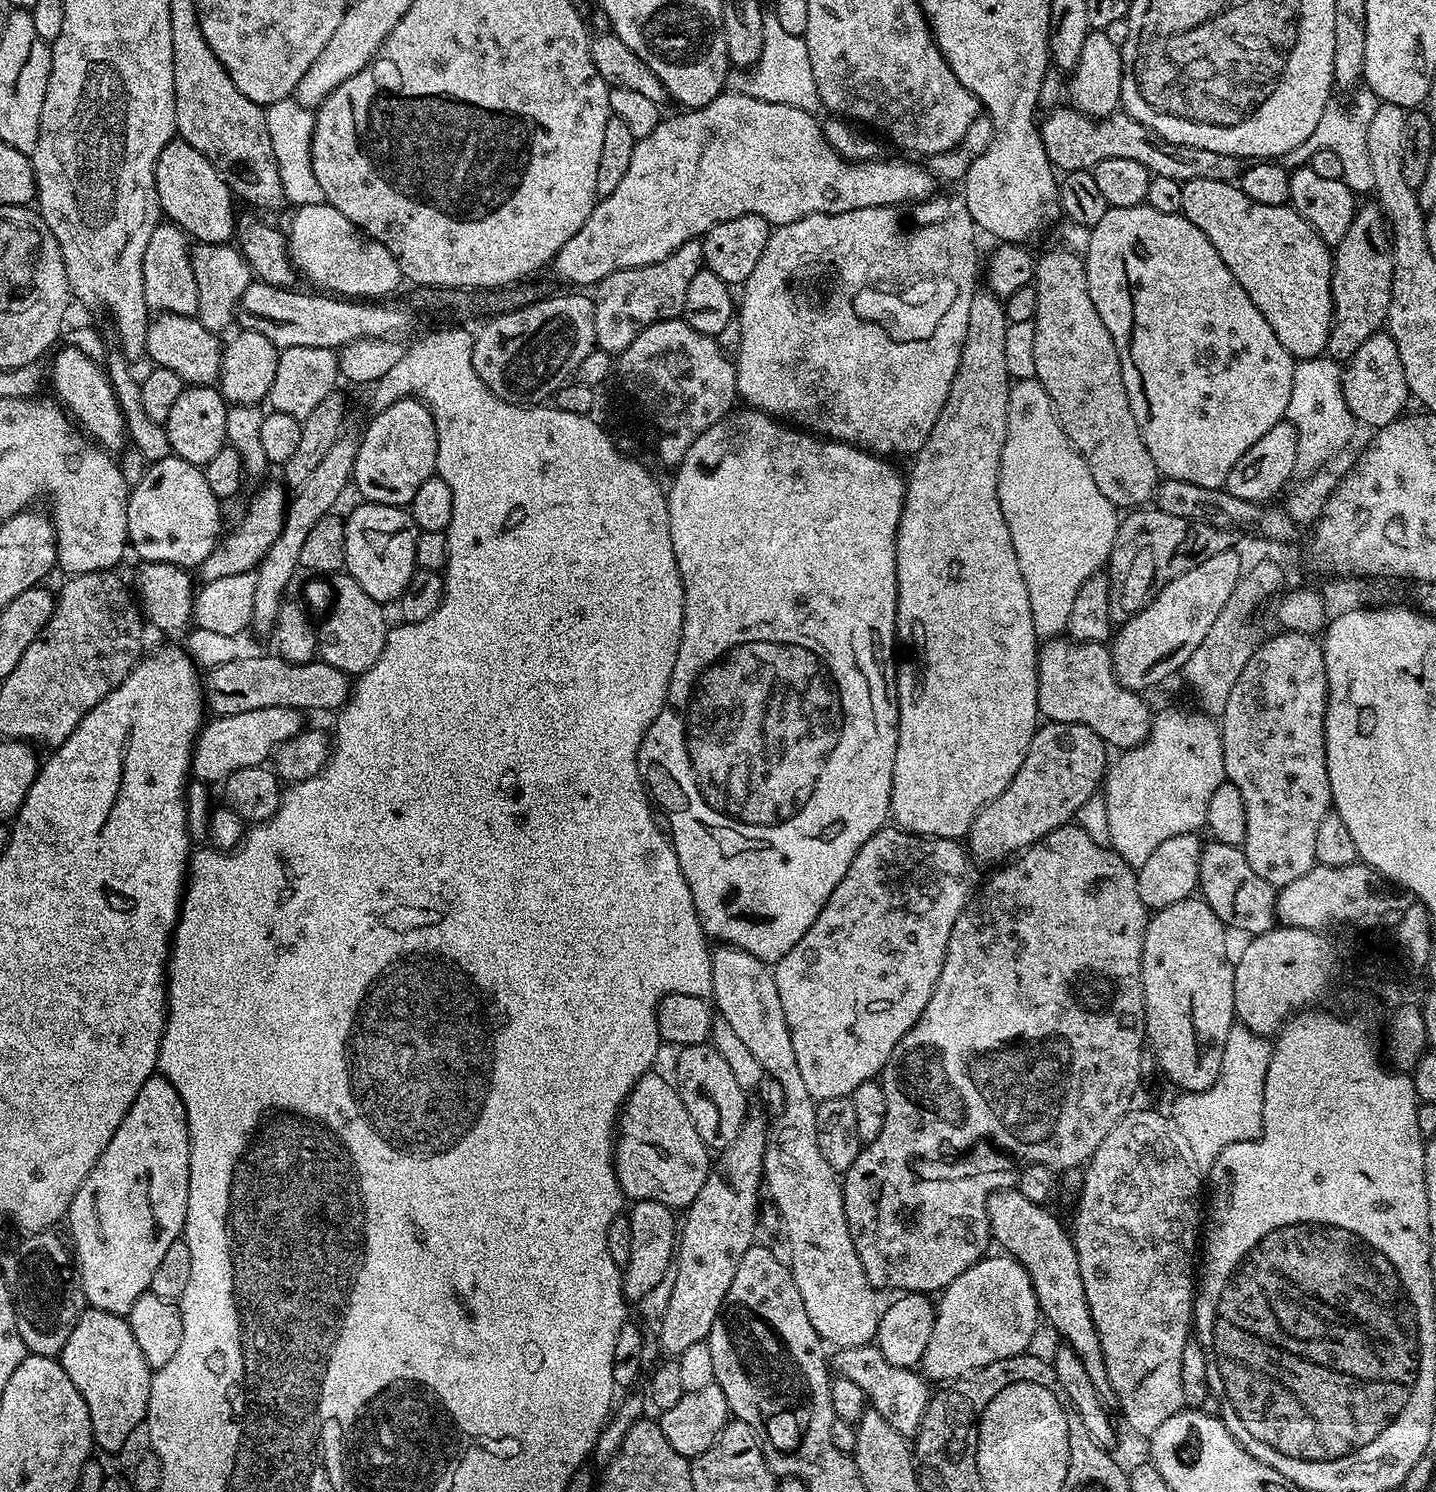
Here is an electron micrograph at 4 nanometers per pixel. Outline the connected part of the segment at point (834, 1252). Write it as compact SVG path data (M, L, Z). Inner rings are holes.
M716 946L711 953L710 996L716 999L716 1008L721 1016L719 1019L734 1030L735 1042L742 1042L746 1050L754 1054L764 1075L775 1078L782 1085L786 1098L782 1114L775 1117L773 1124L776 1125L767 1133L768 1148L764 1151L762 1180L766 1192L768 1188L772 1195L771 1203L780 1211L782 1232L788 1235L787 1259L798 1294L802 1294L804 1299L810 1326L814 1326L821 1341L828 1346L849 1348L871 1344L875 1341L876 1327L880 1321L880 1312L876 1308L877 1293L866 1278L848 1233L841 1181L833 1172L830 1162L822 1158L822 1150L818 1146L818 1102L810 1090L806 1090L802 1074L798 1071L773 969L741 948Z

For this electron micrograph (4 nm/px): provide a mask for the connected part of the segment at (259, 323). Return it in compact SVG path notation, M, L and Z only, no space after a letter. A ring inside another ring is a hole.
M249 284L238 305L239 323L244 323L241 325L249 332L266 334L281 350L294 346L341 350L357 340L396 338L408 328L407 310L388 304L392 302L359 302L332 294L311 296L308 292L296 291L273 284Z

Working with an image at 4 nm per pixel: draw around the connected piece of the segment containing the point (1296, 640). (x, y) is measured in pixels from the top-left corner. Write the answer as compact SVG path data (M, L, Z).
M1287 630L1277 631L1277 636L1272 636L1264 645L1257 647L1253 651L1252 657L1246 662L1245 669L1242 670L1241 676L1234 683L1234 688L1230 692L1229 698L1226 700L1225 710L1222 719L1219 721L1218 727L1220 729L1220 737L1222 738L1222 750L1224 751L1224 774L1227 783L1238 786L1238 790L1242 790L1242 802L1246 802L1246 838L1244 839L1242 849L1245 854L1246 862L1249 864L1251 870L1255 874L1264 878L1266 882L1275 885L1283 886L1290 882L1294 882L1294 878L1302 878L1302 874L1306 874L1316 864L1316 851L1314 844L1318 842L1318 822L1322 822L1322 818L1332 808L1332 791L1330 790L1330 774L1326 770L1326 750L1324 749L1324 715L1326 714L1326 706L1328 705L1328 683L1326 682L1326 662L1324 661L1324 649L1321 641L1315 635L1307 632L1289 632Z

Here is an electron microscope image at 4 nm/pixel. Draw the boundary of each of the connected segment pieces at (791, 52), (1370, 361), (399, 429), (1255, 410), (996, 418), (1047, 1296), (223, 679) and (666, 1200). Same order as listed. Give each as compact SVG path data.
M771 10L764 13L764 49L759 62L747 70L733 71L728 77L727 87L741 96L794 106L801 108L803 112L815 113L821 107L818 86L814 82L814 70L810 70L810 54L804 37L786 34L786 30L782 30L778 18Z
M1381 330L1370 334L1362 346L1358 346L1352 359L1347 361L1346 367L1342 372L1342 383L1344 386L1344 401L1350 410L1353 421L1369 424L1372 430L1384 428L1390 422L1400 419L1405 411L1404 403L1409 403L1410 393L1406 382L1406 370L1402 370L1402 357L1398 354L1398 346L1394 338L1387 330Z
M396 398L385 403L375 415L376 417L369 422L364 437L359 437L356 446L356 461L352 471L352 484L364 495L361 497L367 503L389 504L395 508L411 505L418 486L422 486L426 478L437 475L438 434L432 411L419 398Z
M1145 203L1133 208L1109 208L1106 214L1102 214L1102 222L1094 225L1091 231L1090 244L1084 260L1084 269L1088 275L1090 298L1098 310L1098 318L1102 318L1106 330L1110 330L1110 338L1114 338L1114 346L1118 350L1118 358L1122 366L1122 382L1126 386L1126 394L1130 398L1130 410L1134 410L1134 422L1138 422L1142 442L1146 442L1146 450L1150 450L1150 458L1154 458L1157 473L1169 480L1194 482L1194 486L1224 488L1228 483L1230 470L1234 470L1234 462L1238 462L1238 458L1242 458L1242 454L1246 454L1246 450L1250 450L1250 446L1254 446L1254 442L1258 442L1258 438L1262 438L1262 434L1266 434L1266 430L1270 430L1270 426L1281 423L1287 417L1288 407L1290 406L1290 390L1294 386L1294 370L1296 369L1297 361L1288 353L1286 346L1282 346L1282 342L1278 342L1278 334L1274 334L1274 330L1270 330L1270 322L1266 322L1266 318L1262 318L1258 306L1254 306L1254 302L1250 302L1250 294L1246 294L1246 290L1242 290L1242 286L1238 286L1238 278L1234 278L1234 274L1230 274L1226 262L1222 262L1222 258L1218 258L1218 250L1214 250L1210 238L1206 238L1206 234L1202 234L1202 230L1198 230L1198 226L1194 226L1194 222L1187 220L1180 212L1162 214L1162 210L1149 208Z
M977 290L972 295L970 302L970 322L966 326L966 338L962 346L962 358L958 362L958 370L954 374L954 382L950 386L950 394L946 398L946 406L942 406L942 414L938 414L938 422L934 422L934 430L930 430L930 438L920 449L915 452L914 459L911 461L912 469L906 472L906 487L904 490L904 505L902 514L898 522L898 534L896 535L896 573L898 574L898 606L896 607L896 638L898 641L898 663L896 665L896 701L898 702L898 722L896 723L896 757L894 758L894 774L892 775L892 793L890 794L890 816L894 821L895 827L903 828L906 832L911 832L913 836L927 836L929 838L939 838L942 840L960 840L967 837L968 828L974 822L974 818L984 809L984 805L989 804L1018 774L1018 766L1022 766L1022 758L1026 758L1028 747L1032 741L1038 727L1038 717L1040 707L1038 706L1038 670L1036 662L1038 659L1038 637L1034 630L1034 618L1030 614L1030 594L1026 594L1026 582L1022 578L1022 570L1018 566L1018 554L1014 554L1014 542L1010 538L1010 530L1004 521L1002 506L998 502L998 482L1002 479L1000 472L1000 452L1005 451L1006 442L1006 410L1008 409L1008 389L1010 387L1010 377L1006 368L1005 357L1005 337L1009 326L1008 316L1004 312L1004 305L1001 297L993 296L987 290Z
M1012 1190L1004 1208L1009 1220L1007 1224L995 1225L994 1240L1028 1271L1043 1319L1048 1319L1068 1339L1065 1340L1067 1347L1073 1348L1078 1358L1082 1358L1082 1366L1086 1366L1090 1382L1100 1384L1100 1364L1104 1361L1104 1355L1100 1335L1088 1309L1086 1290L1078 1270L1078 1254L1072 1245L1069 1229L1065 1225L1063 1228L1047 1210L1045 1205L1035 1204L1025 1199L1018 1190Z
M244 656L213 667L206 676L202 691L206 708L213 717L233 716L248 710L268 708L295 708L306 710L337 711L351 696L349 675L321 660L306 664L292 664L279 656Z
M650 1070L632 1089L618 1117L614 1163L625 1197L632 1202L653 1200L673 1210L687 1210L708 1177L708 1156L710 1150L698 1138L698 1130L694 1130L694 1122L690 1122L690 1114L682 1106L675 1083Z

